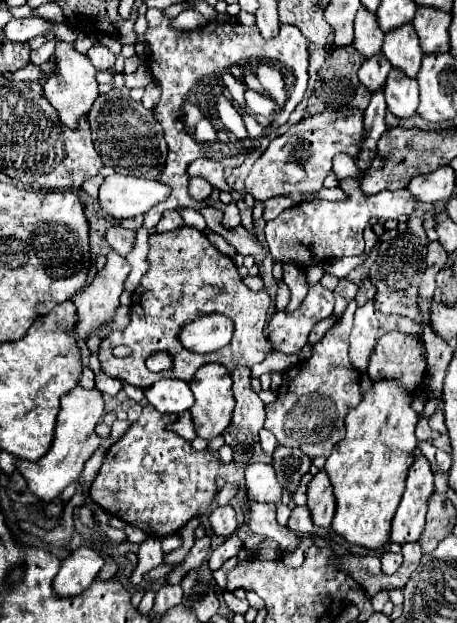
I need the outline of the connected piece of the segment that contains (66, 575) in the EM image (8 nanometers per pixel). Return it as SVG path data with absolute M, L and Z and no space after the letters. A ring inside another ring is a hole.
M78 547L62 561L62 567L54 577L54 591L62 597L78 595L96 579L102 565L104 559L96 549Z

